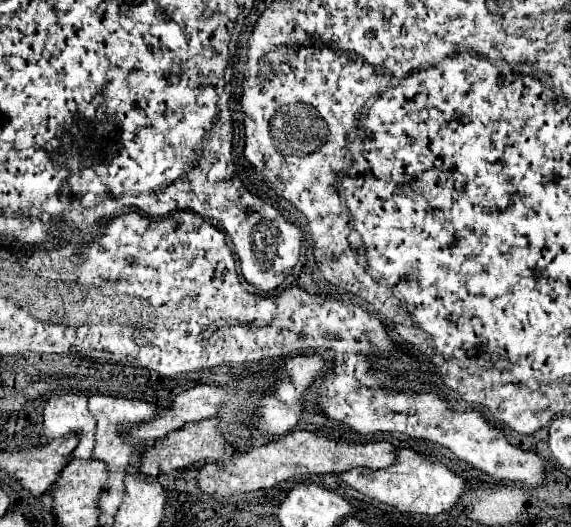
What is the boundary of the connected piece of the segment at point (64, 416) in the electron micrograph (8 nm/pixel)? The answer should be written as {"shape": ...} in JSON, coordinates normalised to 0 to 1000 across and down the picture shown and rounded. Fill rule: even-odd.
{"shape":[[[121,744],[86,755],[75,778],[75,824],[86,835],[114,824],[135,824],[138,846],[128,854],[121,873],[159,873],[166,846],[166,793],[152,778],[152,751]]]}

